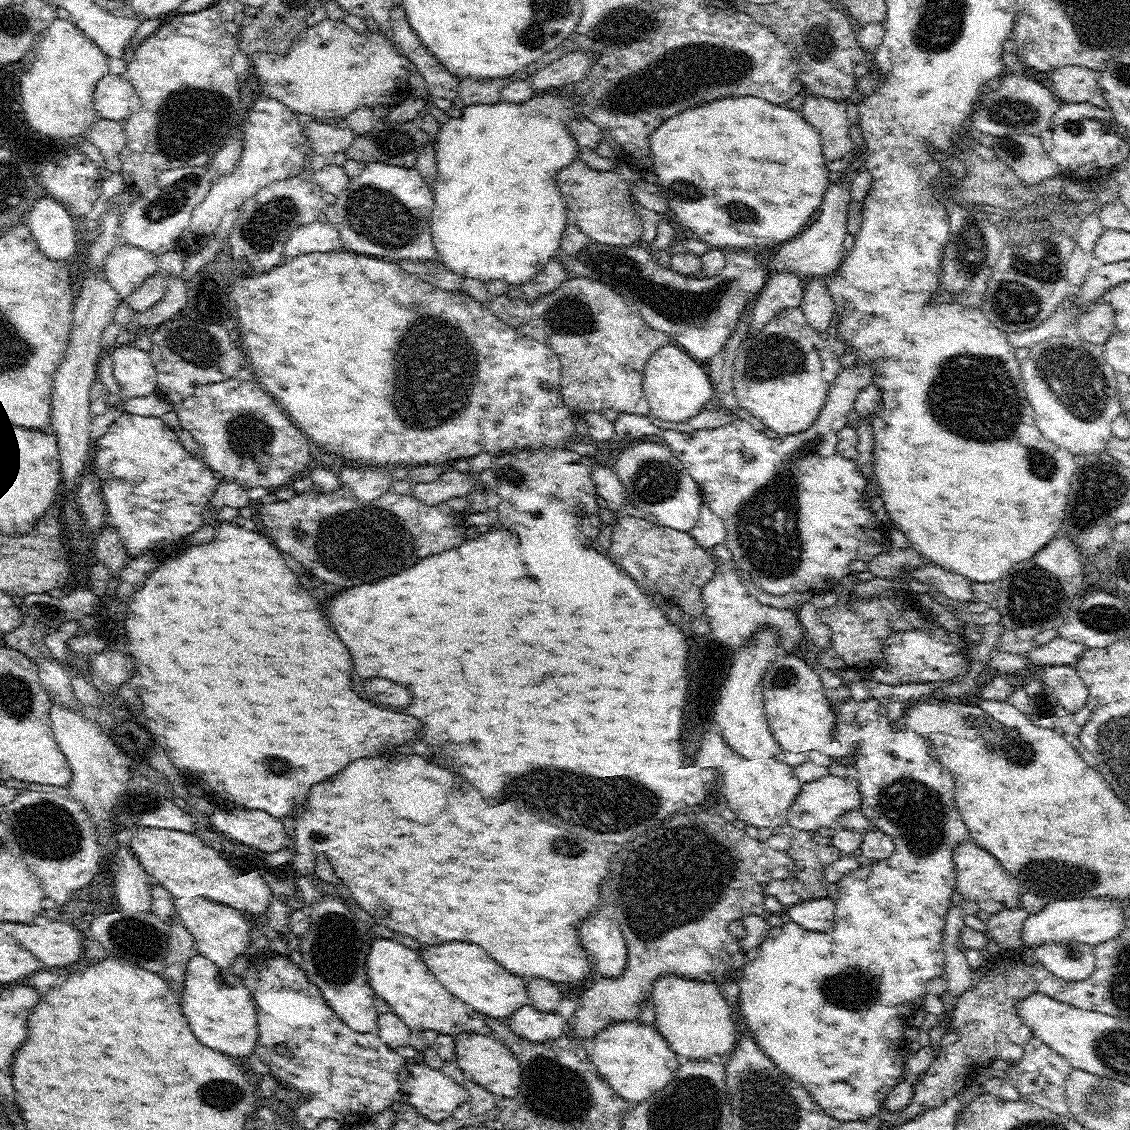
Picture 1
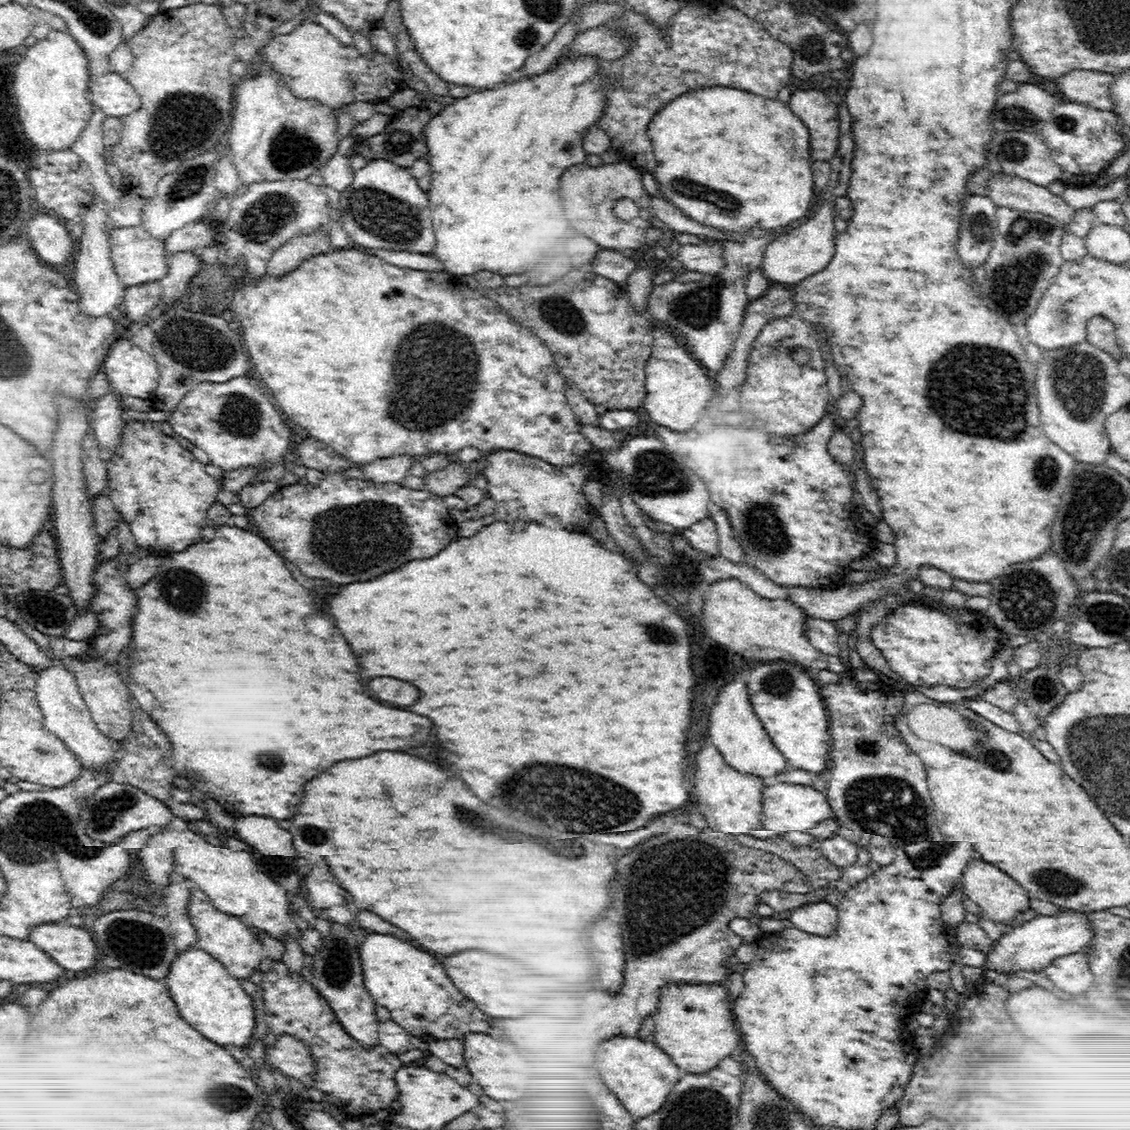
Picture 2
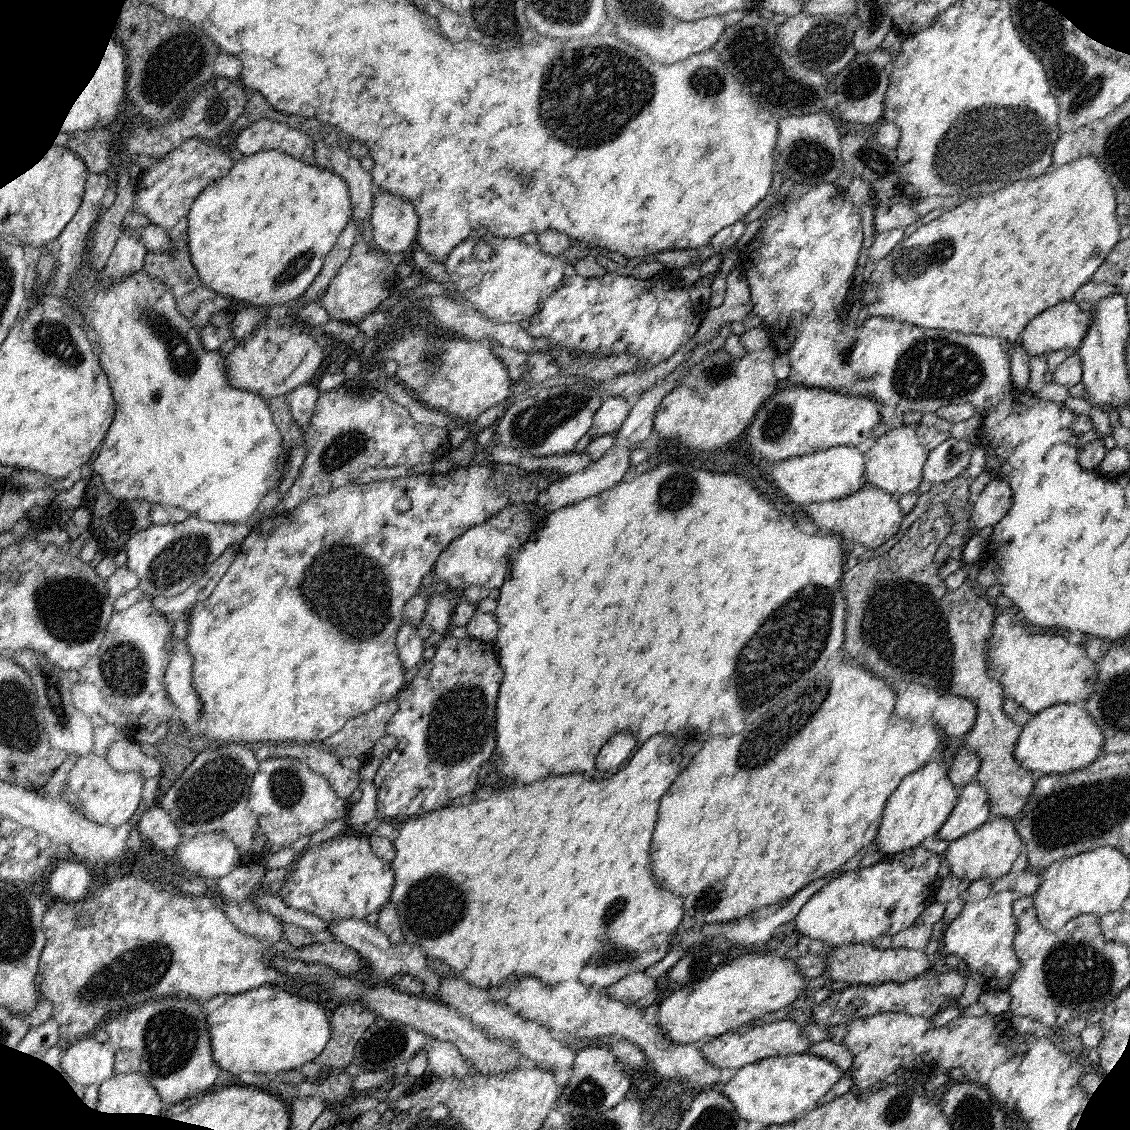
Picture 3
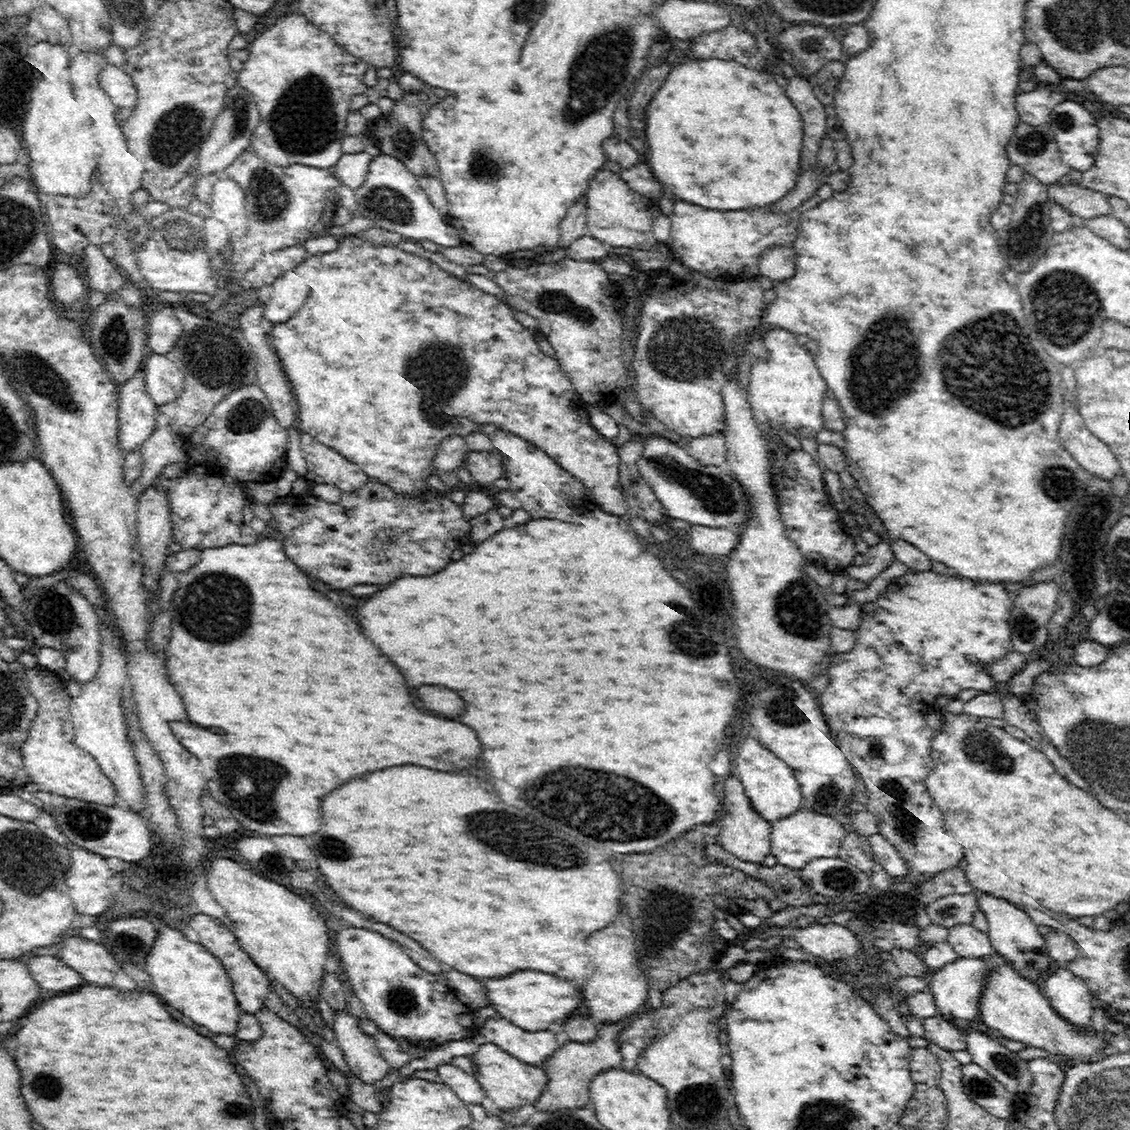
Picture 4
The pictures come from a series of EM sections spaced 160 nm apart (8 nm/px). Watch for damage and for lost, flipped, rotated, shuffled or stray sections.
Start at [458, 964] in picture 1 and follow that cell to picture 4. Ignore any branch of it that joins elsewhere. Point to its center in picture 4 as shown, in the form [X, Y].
[532, 1000]

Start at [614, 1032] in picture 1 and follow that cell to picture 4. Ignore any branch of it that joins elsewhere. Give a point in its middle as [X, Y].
[630, 1104]

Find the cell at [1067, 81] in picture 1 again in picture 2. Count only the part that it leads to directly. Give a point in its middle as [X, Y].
[1093, 88]

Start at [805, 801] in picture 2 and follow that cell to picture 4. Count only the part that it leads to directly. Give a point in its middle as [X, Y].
[804, 836]

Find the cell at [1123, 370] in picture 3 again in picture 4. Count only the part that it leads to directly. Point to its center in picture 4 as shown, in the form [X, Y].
[956, 990]

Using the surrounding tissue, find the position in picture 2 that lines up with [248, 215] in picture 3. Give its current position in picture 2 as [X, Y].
[728, 127]

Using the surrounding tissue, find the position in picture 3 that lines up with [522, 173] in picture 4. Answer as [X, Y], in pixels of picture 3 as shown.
[204, 429]

